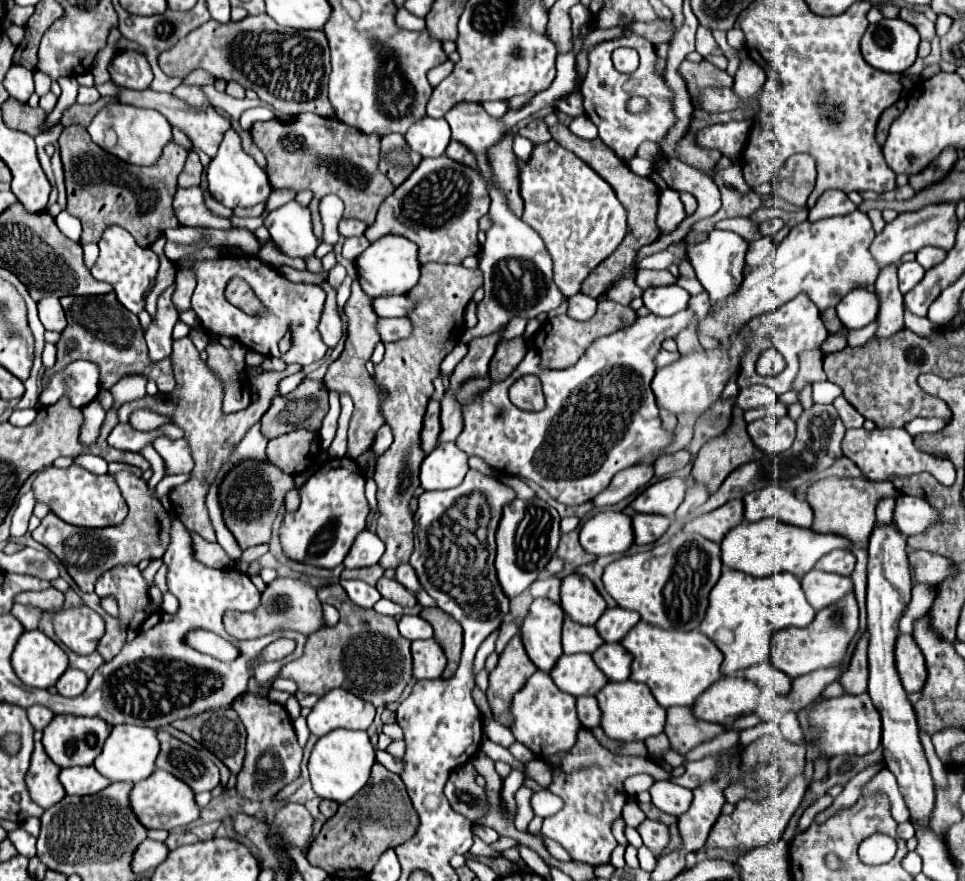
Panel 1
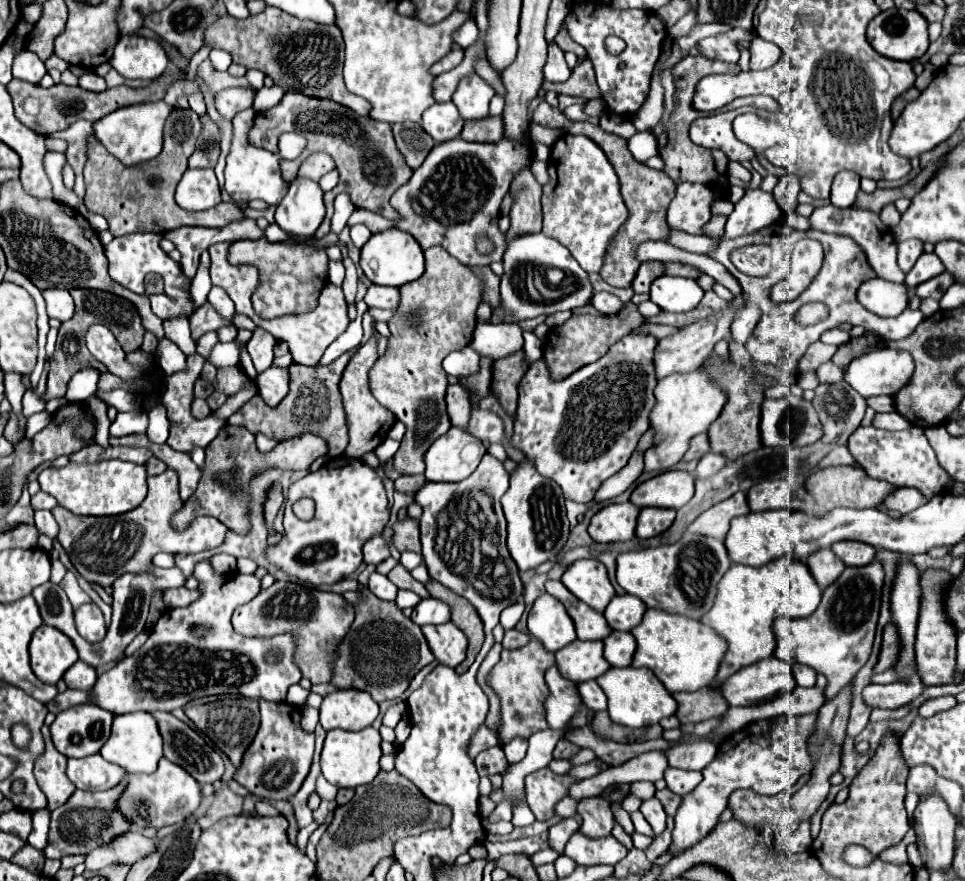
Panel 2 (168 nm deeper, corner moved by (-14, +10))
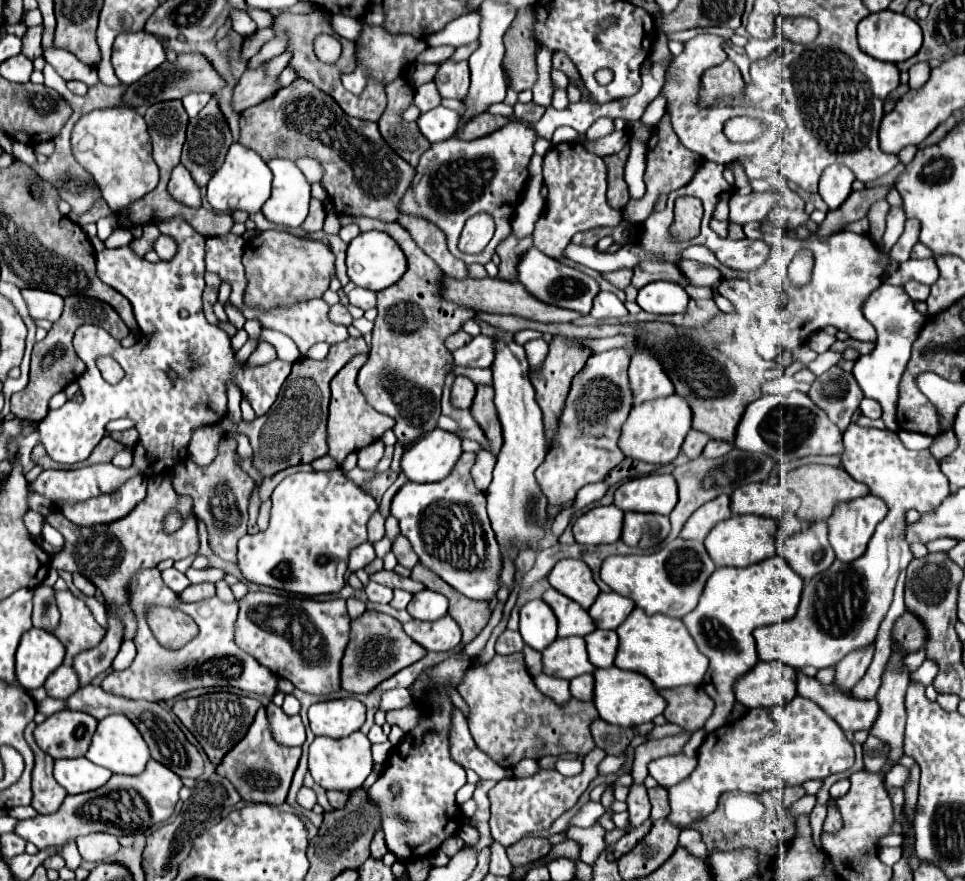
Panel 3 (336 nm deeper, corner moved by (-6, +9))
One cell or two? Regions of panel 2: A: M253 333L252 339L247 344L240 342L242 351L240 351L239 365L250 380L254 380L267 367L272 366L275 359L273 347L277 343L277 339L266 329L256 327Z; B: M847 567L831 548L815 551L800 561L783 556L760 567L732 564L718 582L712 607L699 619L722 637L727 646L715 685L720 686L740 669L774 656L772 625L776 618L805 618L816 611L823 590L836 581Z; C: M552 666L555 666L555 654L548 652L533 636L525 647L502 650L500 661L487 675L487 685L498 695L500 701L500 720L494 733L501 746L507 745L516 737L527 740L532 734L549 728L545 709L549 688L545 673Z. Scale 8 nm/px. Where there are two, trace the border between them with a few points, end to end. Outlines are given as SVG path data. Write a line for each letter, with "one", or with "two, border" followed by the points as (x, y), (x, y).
A: two, border (246, 344), (246, 351), (257, 375)
B: two, border (805, 561), (805, 565), (815, 582), (823, 589)
C: one

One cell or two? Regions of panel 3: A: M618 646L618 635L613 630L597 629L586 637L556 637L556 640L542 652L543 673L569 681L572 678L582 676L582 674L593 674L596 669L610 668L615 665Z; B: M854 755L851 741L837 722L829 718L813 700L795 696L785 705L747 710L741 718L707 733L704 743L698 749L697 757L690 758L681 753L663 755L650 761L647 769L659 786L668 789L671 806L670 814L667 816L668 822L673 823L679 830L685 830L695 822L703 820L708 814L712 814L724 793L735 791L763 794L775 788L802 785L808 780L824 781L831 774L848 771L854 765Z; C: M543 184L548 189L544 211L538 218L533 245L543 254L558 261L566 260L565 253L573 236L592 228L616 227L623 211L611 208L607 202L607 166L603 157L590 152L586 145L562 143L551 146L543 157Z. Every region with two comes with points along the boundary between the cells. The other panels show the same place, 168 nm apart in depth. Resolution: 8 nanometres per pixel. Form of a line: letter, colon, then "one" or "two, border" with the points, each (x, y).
A: two, border (585, 637), (586, 653), (589, 661), (596, 668)
B: two, border (697, 757), (692, 771), (678, 783), (667, 788)
C: one

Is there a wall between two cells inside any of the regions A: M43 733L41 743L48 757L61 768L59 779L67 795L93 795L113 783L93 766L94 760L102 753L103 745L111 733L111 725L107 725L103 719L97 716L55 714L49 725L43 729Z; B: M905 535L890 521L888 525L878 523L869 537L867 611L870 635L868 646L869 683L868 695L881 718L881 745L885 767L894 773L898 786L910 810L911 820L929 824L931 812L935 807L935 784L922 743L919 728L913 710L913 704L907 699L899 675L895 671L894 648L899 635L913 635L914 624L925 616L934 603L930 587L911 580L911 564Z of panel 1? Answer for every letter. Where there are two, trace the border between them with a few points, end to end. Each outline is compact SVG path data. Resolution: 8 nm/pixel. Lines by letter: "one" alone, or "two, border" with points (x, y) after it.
A: two, border (92, 765), (74, 765), (61, 768)
B: two, border (914, 583), (911, 586), (909, 600), (897, 620), (897, 632), (899, 634)

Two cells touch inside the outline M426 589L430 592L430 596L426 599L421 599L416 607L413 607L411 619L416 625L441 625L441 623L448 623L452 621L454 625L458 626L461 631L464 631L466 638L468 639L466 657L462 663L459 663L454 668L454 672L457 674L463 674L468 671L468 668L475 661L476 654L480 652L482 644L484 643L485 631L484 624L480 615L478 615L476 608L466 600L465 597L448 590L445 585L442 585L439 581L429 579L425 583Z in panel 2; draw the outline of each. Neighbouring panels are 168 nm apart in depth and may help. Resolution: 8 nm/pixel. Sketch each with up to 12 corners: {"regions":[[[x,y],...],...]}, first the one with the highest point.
{"regions":[[[430,578],[430,596],[450,606],[452,623],[468,639],[466,657],[454,668],[466,673],[484,643],[483,621],[470,601]],[[432,596],[421,599],[411,619],[418,626],[451,621],[450,606]]]}

